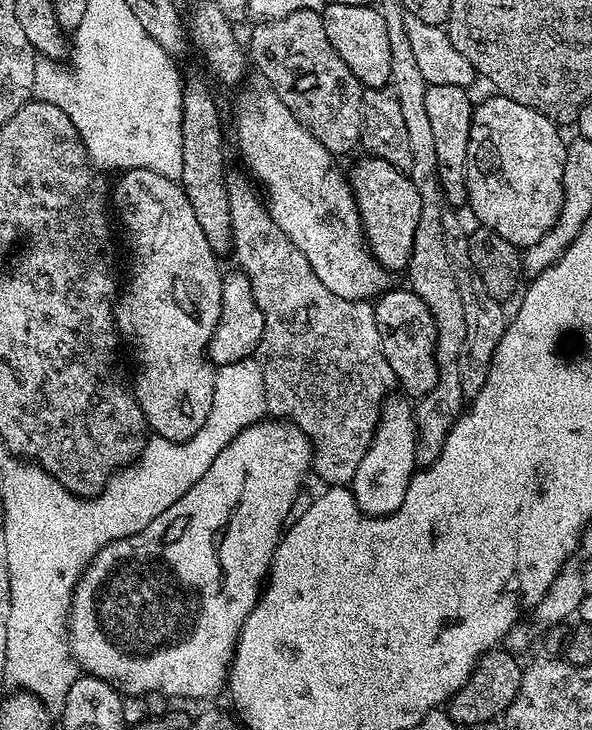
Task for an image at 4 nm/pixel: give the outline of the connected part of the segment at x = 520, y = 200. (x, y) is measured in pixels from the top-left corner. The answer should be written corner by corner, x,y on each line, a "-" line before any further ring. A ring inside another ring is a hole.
492,94
489,100
484,100
475,105
472,109
472,125
470,126
470,150
468,151
468,169
466,170
466,186
468,187
468,203
467,207
472,208
472,212
476,215
475,223
481,228
489,228
494,230
494,234
502,234
502,238
506,238
506,242
510,242
516,248
525,250
530,246
534,246
534,242
538,242
538,238
542,238
550,230
550,226
554,226
554,222
558,218
558,214
562,210
562,202
564,201
564,187
562,186
562,170
566,166
566,150
568,145
565,137
560,137
561,129
550,118
543,116
539,110
530,106
522,106
518,102
514,102
508,96

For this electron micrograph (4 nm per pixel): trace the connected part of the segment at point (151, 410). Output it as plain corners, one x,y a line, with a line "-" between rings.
130,168
119,173
120,181
115,181
110,192
110,200
114,205
114,212
120,215
124,228
128,231
128,248
132,251
132,273
128,276
128,292
121,291
116,298
116,330
130,347
136,351
136,368
140,373
134,376
134,391
136,401
142,410
144,420
148,423
149,429
155,435
184,442
189,440
202,428
202,422
206,422
206,414
210,414
210,406
214,400
214,378
216,368
208,359
208,343
214,334
214,330
220,321
222,310
222,275
221,261
210,250
210,242
206,242
206,234
202,234
202,226
198,226
198,218
194,218
194,206
186,198
183,188
177,181
170,178
162,178
162,174
154,174
154,170
142,170
141,168

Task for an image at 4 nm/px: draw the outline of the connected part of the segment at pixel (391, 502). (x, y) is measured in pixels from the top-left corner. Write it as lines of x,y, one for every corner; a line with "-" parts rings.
390,396
385,400
371,446
363,455
350,485
357,506
367,516
389,516
394,510
398,510
416,472
414,462
418,459
418,453
415,411
405,397
397,397

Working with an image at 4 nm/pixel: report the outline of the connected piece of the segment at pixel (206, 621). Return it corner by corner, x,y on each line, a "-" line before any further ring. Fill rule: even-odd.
275,418
262,419
235,436
230,446
226,446
226,450
222,450
222,454
218,454
218,458
210,462
210,470
206,470
206,474
202,474
202,478
198,478
198,482
194,482
194,486
190,486
190,490
182,494
178,502
174,502
174,506
162,510
162,514
158,514
158,518
154,518
150,526
138,530
138,534
130,534
102,546
102,550
94,554
94,558
80,575
72,595
72,608
68,611
68,643
72,646
73,661
89,676
96,676
113,686
124,684
123,691
130,696
144,696
147,688
152,688
155,684
160,687
162,695
180,692
184,700
194,699
196,692
212,696
219,688
221,691
228,679
232,656
236,653
236,639
240,637
250,610
260,598
262,585
272,564
272,556
276,553
276,545
280,543
285,529
287,515
295,500
302,494
303,488
300,487
304,484
304,475
309,475
311,462
312,444
303,430
291,422

